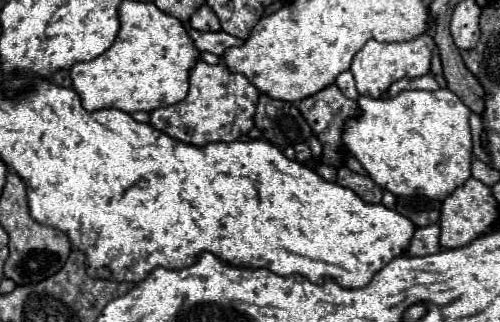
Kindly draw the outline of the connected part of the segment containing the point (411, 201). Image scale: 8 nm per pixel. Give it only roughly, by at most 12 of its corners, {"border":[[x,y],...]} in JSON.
{"border":[[413,195],[399,197],[401,215],[417,227],[437,223],[441,201]]}

